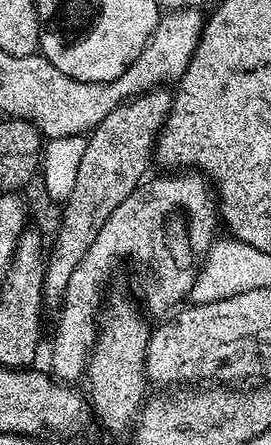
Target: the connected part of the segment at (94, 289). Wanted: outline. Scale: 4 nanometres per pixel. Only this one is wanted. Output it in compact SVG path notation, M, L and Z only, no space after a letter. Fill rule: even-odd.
M178 170L162 175L166 176L151 175L143 179L138 188L132 190L132 194L128 194L112 214L108 214L108 222L104 222L96 234L96 242L88 246L88 254L80 258L76 270L72 270L72 278L68 278L68 290L64 290L57 309L54 345L50 348L49 371L59 381L78 382L74 380L81 381L85 377L100 331L96 321L99 319L102 287L109 282L121 260L130 260L134 284L142 299L141 307L151 317L161 317L177 309L189 297L199 267L219 235L218 201L210 181L201 174Z

